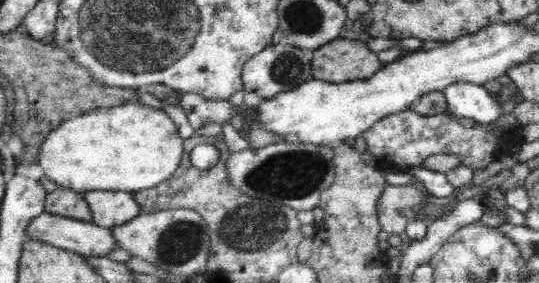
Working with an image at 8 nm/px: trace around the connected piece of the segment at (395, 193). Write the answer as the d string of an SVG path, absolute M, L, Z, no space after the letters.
M387 184L376 203L381 230L388 235L404 235L409 220L400 211L424 201L424 194L414 185Z

